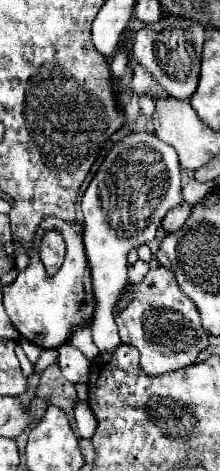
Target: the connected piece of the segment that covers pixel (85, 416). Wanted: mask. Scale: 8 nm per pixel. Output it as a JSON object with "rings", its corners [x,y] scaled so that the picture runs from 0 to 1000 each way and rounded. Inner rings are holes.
{"rings":[[[345,856],[345,902],[355,902],[355,919],[364,928],[409,932],[436,915],[436,885],[418,877],[418,868],[400,864],[400,856]]]}

